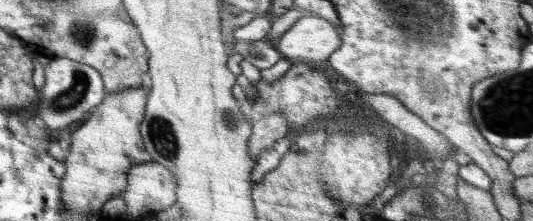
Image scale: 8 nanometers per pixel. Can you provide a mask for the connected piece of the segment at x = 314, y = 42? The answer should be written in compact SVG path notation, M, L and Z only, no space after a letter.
M306 16L278 38L278 50L290 61L317 65L340 48L340 32L326 19Z

